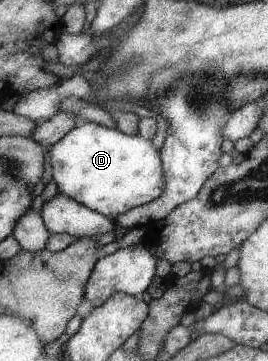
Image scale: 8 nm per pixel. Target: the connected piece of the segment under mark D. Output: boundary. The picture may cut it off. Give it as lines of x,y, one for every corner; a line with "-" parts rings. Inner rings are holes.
81,122
79,123
65,138
62,138
52,146
50,151
50,165
52,167
52,180
57,182
59,186
59,192
71,196
75,200
81,202
81,204
87,205
91,210
102,213
105,216
115,216
121,213
130,211
133,207
138,207
139,205
150,203
151,200
158,199
162,195
165,186
164,173
162,172
162,164
159,164
159,154
157,150
151,144
150,140
145,137
141,137
137,134
129,136
129,134
121,132
117,128
109,128
104,125
98,124
97,122

